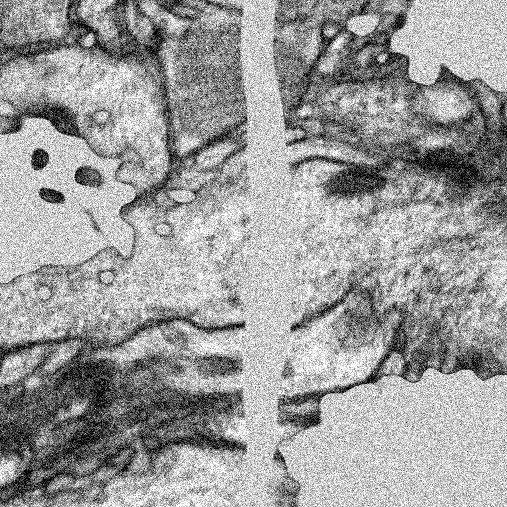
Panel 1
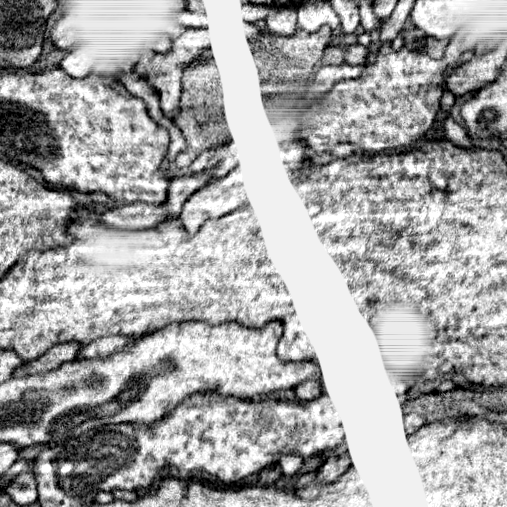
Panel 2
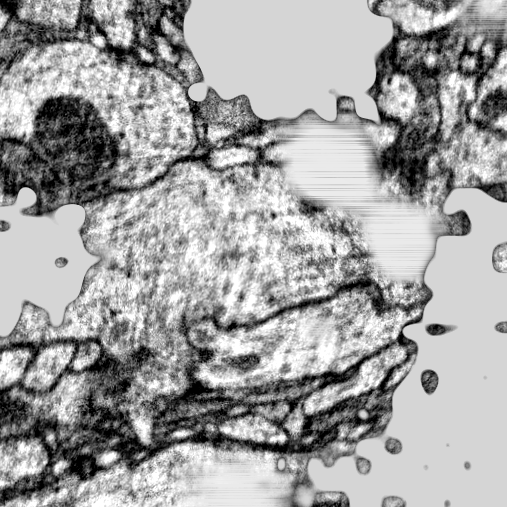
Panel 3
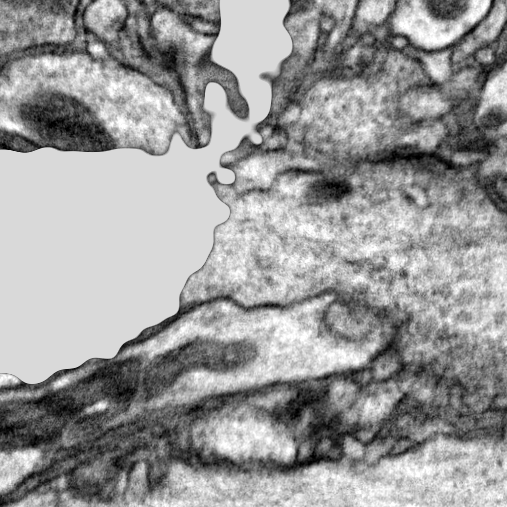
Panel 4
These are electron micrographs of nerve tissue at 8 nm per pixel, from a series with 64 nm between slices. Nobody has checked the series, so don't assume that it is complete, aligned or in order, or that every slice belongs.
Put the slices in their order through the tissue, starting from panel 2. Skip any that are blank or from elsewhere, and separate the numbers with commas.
2, 4, 1, 3

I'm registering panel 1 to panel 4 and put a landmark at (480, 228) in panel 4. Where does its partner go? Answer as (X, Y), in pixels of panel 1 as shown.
(489, 236)

